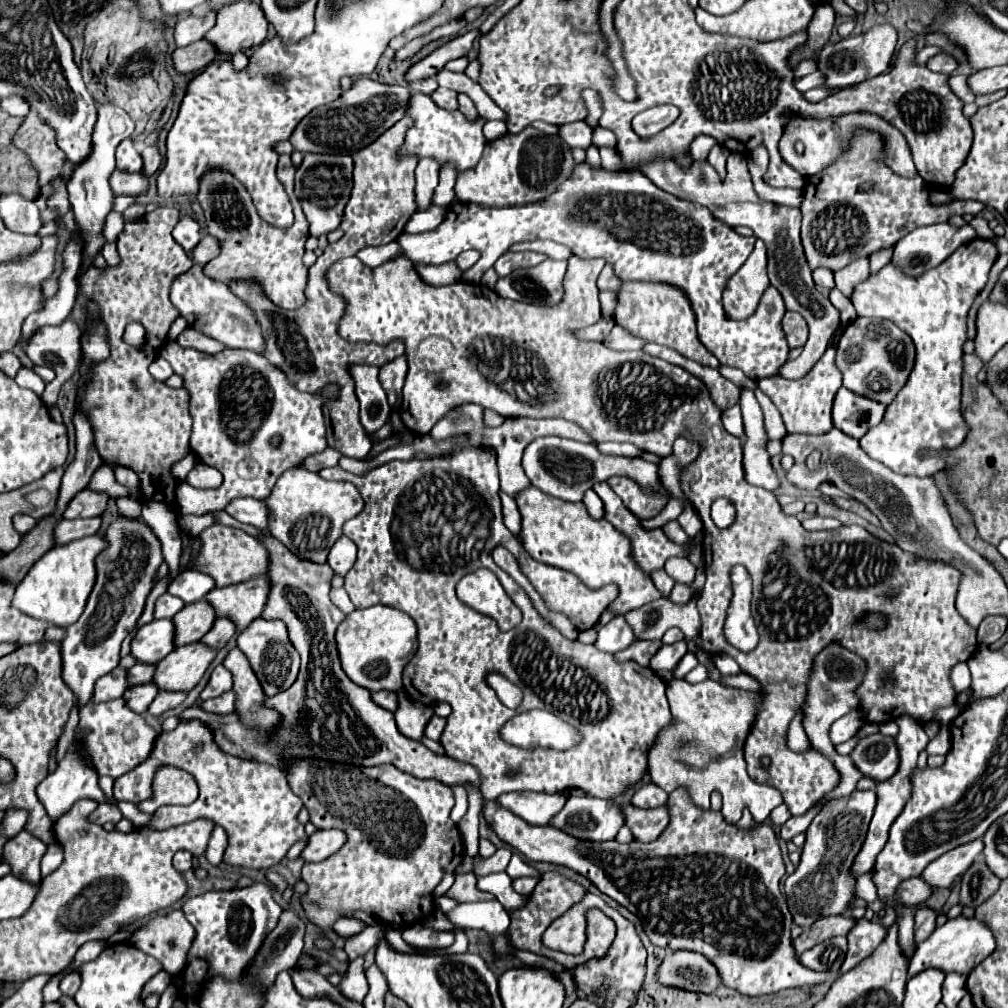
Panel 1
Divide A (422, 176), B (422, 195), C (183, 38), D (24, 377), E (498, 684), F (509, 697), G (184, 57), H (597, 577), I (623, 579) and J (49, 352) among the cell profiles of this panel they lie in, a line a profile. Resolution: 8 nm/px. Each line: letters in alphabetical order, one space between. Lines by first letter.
A B
C
D
E F
G
H I
J

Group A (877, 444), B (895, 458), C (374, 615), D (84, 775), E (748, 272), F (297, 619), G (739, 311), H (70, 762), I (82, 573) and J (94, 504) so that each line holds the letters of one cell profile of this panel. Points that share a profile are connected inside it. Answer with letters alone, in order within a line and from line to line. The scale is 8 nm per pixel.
A B
C
D H
E G
F
I
J

